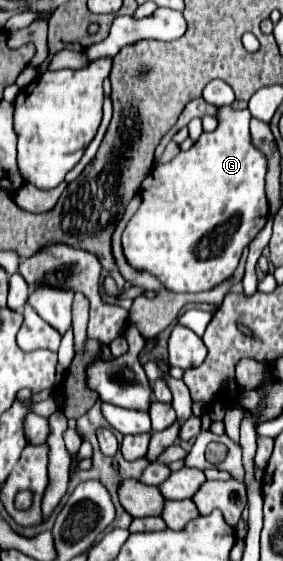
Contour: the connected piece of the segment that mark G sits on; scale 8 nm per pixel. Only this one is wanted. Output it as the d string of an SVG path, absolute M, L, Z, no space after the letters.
M221 107L219 125L215 131L201 133L189 151L183 151L173 161L159 165L141 183L143 203L123 233L123 253L135 269L153 273L167 289L175 293L209 291L229 279L239 265L243 249L267 223L267 157L251 141L249 119L249 109L235 111L231 107Z

